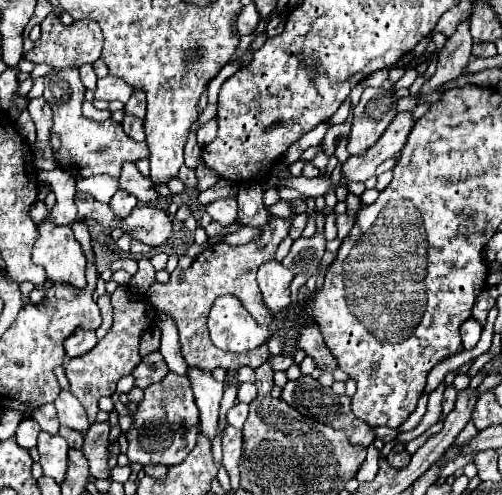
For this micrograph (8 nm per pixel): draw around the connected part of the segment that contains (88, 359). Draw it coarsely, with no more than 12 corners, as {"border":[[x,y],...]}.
{"border":[[127,285],[111,293],[113,325],[85,355],[65,363],[71,393],[91,423],[141,361],[155,307]]}

